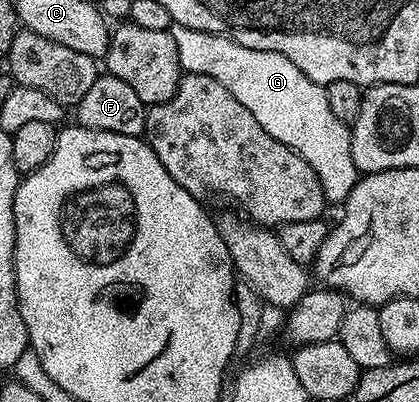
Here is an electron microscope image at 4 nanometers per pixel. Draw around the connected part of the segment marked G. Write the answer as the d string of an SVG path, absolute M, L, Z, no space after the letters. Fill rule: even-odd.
M171 24L168 32L176 43L178 58L186 73L208 75L212 79L216 79L216 83L220 83L220 87L228 87L228 91L232 91L232 95L236 95L236 99L240 99L240 103L244 103L244 107L248 107L248 111L252 111L256 123L260 123L260 127L264 127L264 131L268 131L268 135L272 135L272 139L284 143L284 147L288 147L292 151L296 151L296 155L300 155L304 159L304 163L308 163L308 167L312 167L312 171L316 171L316 179L320 179L320 187L324 187L327 202L345 202L346 196L358 182L360 174L356 163L352 163L350 126L345 125L340 119L336 119L336 115L332 115L332 107L328 107L325 85L318 85L316 82L310 81L308 75L304 75L304 71L300 71L300 67L296 67L296 63L292 63L292 59L284 59L284 55L280 55L276 51L260 51L252 47L244 47L230 37L217 37L214 33L201 33L192 27L183 25Z

